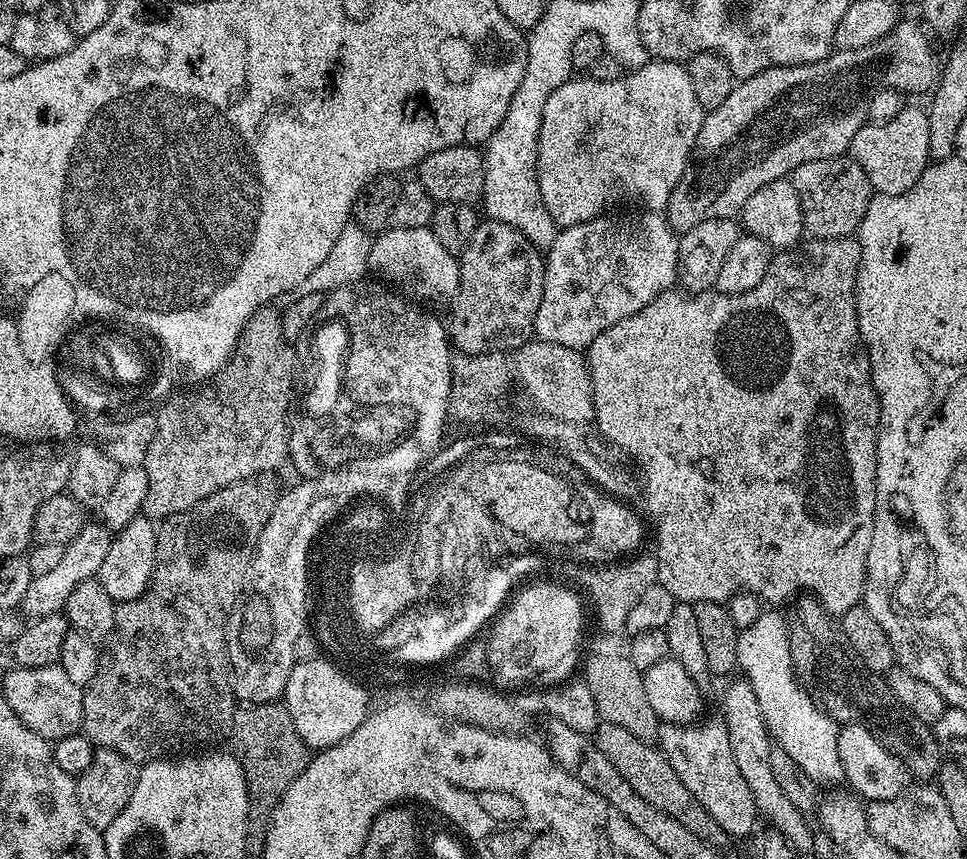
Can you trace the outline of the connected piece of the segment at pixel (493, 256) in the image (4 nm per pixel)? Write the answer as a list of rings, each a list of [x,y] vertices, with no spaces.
[[[484,218],[458,259],[458,294],[450,305],[451,343],[461,352],[480,356],[483,352],[515,350],[533,339],[544,289],[545,257],[541,249],[535,248],[526,234],[518,234],[514,226]]]

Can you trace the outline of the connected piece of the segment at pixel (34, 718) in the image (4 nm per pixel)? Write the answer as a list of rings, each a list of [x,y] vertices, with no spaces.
[[[59,664],[41,668],[10,668],[3,674],[2,698],[10,710],[14,710],[14,714],[18,714],[18,718],[22,718],[30,730],[34,730],[34,734],[55,742],[81,731],[84,722],[84,689],[70,682],[66,670],[62,670]]]

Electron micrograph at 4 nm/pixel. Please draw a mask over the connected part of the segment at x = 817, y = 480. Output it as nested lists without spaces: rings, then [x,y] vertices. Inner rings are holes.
[[[841,238],[839,240],[805,239],[795,247],[777,251],[770,262],[770,270],[766,270],[766,278],[754,286],[754,290],[746,290],[746,294],[722,294],[715,290],[705,290],[683,296],[677,290],[669,290],[658,294],[654,302],[650,302],[638,314],[630,314],[630,318],[622,318],[622,322],[614,322],[610,330],[602,330],[598,338],[586,349],[586,363],[590,382],[592,383],[592,401],[594,402],[595,431],[599,432],[608,443],[621,448],[625,456],[634,461],[635,467],[642,473],[642,492],[648,495],[648,508],[652,511],[652,520],[656,523],[656,549],[654,555],[658,562],[656,579],[678,602],[694,605],[698,602],[727,602],[733,596],[744,593],[759,596],[768,606],[787,605],[795,601],[801,594],[811,594],[822,602],[829,616],[839,618],[846,610],[857,607],[864,599],[864,578],[868,575],[868,551],[874,534],[876,521],[876,443],[880,437],[880,399],[874,390],[872,371],[868,361],[868,352],[862,342],[862,334],[858,330],[858,314],[856,313],[856,275],[860,269],[860,241],[856,238]]]

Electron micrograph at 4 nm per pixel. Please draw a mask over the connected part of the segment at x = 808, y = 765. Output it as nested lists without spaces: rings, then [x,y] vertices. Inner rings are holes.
[[[776,610],[761,611],[758,622],[754,626],[739,629],[738,632],[738,658],[736,663],[743,679],[754,690],[758,698],[758,706],[762,706],[764,721],[772,734],[775,743],[788,752],[788,755],[798,762],[798,766],[816,781],[820,786],[843,781],[844,771],[838,762],[838,734],[840,728],[836,721],[831,720],[813,700],[808,696],[808,689],[803,687],[796,679],[796,671],[790,662],[790,642],[788,641],[788,622],[783,615],[780,616]]]

